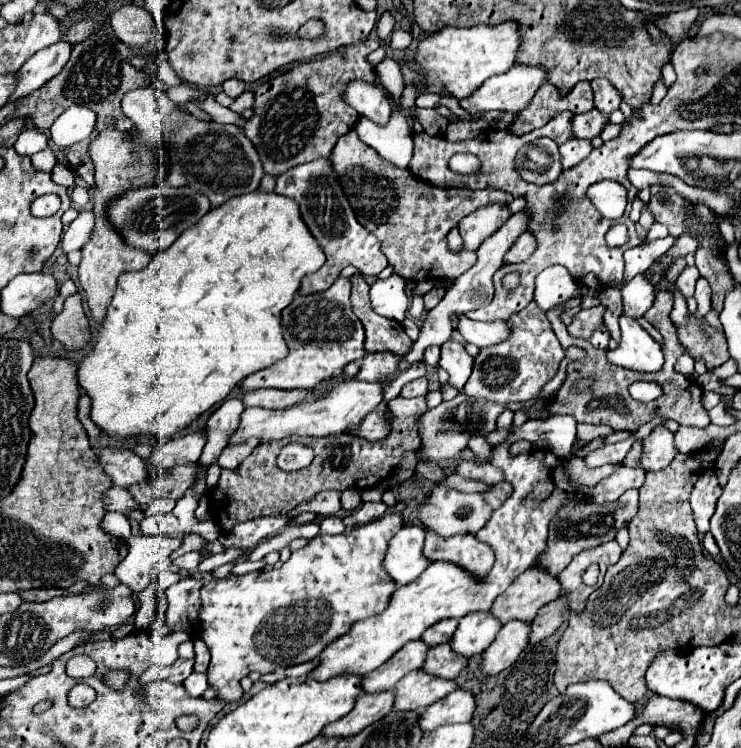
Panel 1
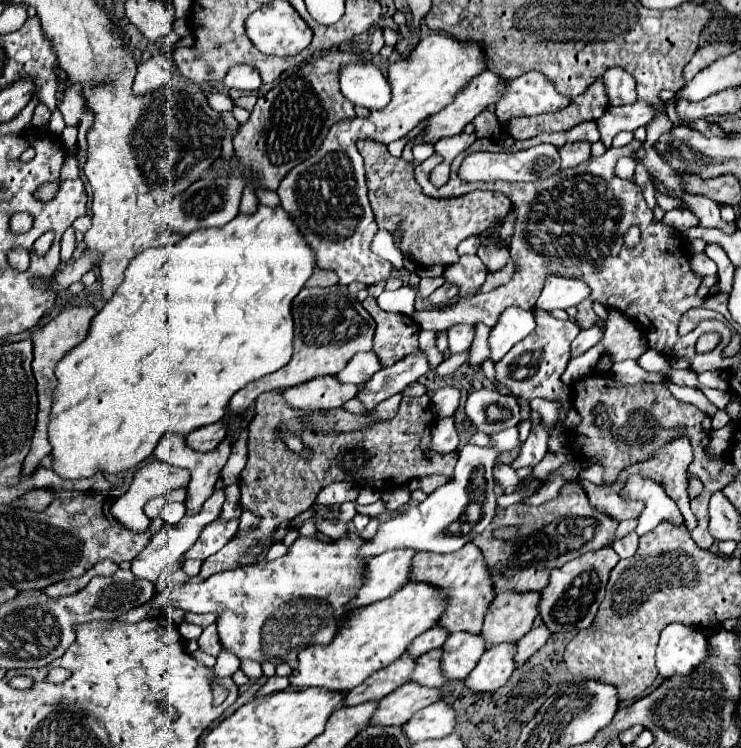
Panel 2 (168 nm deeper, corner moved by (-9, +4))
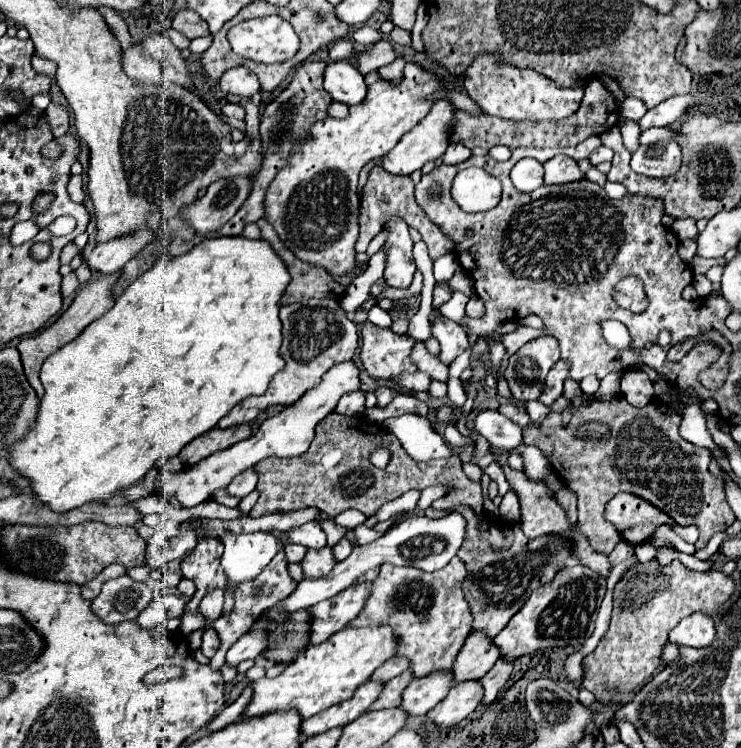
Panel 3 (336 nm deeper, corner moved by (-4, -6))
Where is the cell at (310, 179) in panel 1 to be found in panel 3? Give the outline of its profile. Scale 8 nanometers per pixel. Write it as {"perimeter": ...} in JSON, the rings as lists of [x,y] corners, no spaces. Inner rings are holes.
{"perimeter":[[[406,63],[404,77],[400,83],[380,79],[370,85],[370,93],[366,95],[366,103],[360,103],[360,107],[350,107],[350,115],[346,119],[324,119],[322,123],[316,123],[310,131],[310,139],[306,147],[300,147],[292,157],[288,167],[278,171],[276,179],[270,183],[266,193],[266,219],[276,229],[278,237],[284,241],[284,245],[300,259],[310,265],[318,265],[326,269],[332,277],[338,281],[350,281],[354,277],[354,271],[358,267],[356,263],[356,241],[360,233],[360,199],[358,199],[358,175],[360,169],[374,161],[376,157],[384,157],[396,143],[402,139],[406,131],[410,131],[414,125],[418,125],[426,113],[432,109],[434,99],[428,99],[428,95],[444,91],[444,79],[436,73],[424,69],[418,63]]]}

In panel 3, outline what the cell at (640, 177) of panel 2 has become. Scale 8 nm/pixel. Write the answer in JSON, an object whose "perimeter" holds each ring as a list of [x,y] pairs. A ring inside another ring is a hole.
{"perimeter":[[[636,121],[622,123],[620,133],[622,133],[622,139],[624,139],[624,147],[630,153],[636,153],[638,147],[640,147],[640,127],[638,127],[638,123]]]}

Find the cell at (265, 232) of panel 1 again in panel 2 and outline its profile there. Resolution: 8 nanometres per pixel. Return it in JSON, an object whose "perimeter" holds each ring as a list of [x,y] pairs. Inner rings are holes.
{"perimeter":[[[259,205],[257,213],[253,215],[237,215],[233,221],[229,221],[223,227],[215,229],[197,229],[195,233],[189,233],[189,237],[183,237],[175,245],[165,245],[157,249],[147,249],[139,253],[125,271],[125,281],[119,285],[115,295],[105,303],[105,307],[93,317],[89,333],[85,341],[77,345],[77,349],[71,349],[59,365],[55,365],[55,377],[57,387],[53,393],[53,409],[49,417],[49,443],[51,443],[51,457],[53,457],[53,471],[67,481],[93,477],[95,473],[121,473],[127,469],[137,467],[141,461],[145,461],[161,437],[169,431],[187,435],[193,429],[199,429],[203,425],[215,423],[223,419],[229,399],[243,389],[247,383],[265,377],[269,373],[279,371],[291,361],[293,355],[293,319],[291,319],[291,301],[295,295],[303,289],[305,281],[311,277],[315,267],[313,249],[307,245],[295,223],[289,219],[289,215],[283,211],[283,207],[265,207]]]}

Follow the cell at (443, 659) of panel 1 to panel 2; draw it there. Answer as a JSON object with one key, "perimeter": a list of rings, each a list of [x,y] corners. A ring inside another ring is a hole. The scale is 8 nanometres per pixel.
{"perimeter":[[[433,649],[425,655],[421,655],[415,661],[415,669],[409,677],[409,681],[415,681],[423,687],[443,687],[445,679],[441,677],[441,669],[439,669],[439,661],[441,661],[441,649]]]}

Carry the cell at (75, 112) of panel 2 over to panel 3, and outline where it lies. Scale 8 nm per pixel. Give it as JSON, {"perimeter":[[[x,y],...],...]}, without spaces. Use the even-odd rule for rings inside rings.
{"perimeter":[[[38,55],[32,57],[32,67],[34,67],[38,73],[46,75],[46,77],[54,77],[54,73],[56,73],[56,65],[50,63],[50,61],[46,61],[46,59],[42,59],[42,57],[38,57]]]}

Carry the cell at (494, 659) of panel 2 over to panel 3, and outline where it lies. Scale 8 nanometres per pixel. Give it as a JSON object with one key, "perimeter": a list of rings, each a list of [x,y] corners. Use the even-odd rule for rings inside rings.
{"perimeter":[[[478,679],[462,681],[450,689],[450,695],[442,699],[432,711],[428,711],[428,719],[438,727],[450,727],[466,719],[480,703],[482,703],[484,687]]]}

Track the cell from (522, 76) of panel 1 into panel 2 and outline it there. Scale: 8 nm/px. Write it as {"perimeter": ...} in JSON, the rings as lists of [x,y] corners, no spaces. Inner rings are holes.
{"perimeter":[[[491,71],[479,73],[467,89],[459,91],[455,95],[455,101],[451,101],[445,109],[431,115],[427,125],[421,129],[423,143],[437,143],[443,137],[453,137],[463,133],[465,125],[471,123],[481,111],[487,109],[489,103],[495,103],[499,99],[499,77]]]}

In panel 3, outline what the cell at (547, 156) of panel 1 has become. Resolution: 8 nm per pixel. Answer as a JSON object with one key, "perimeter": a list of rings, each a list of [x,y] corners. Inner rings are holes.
{"perimeter":[[[524,157],[512,167],[510,181],[518,191],[530,193],[530,191],[538,189],[540,185],[544,185],[544,167],[540,161]]]}

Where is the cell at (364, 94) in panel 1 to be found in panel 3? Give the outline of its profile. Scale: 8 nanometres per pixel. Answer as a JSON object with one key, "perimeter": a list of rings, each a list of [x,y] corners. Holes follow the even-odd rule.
{"perimeter":[[[350,61],[328,63],[326,75],[324,75],[324,87],[334,101],[340,101],[346,105],[362,103],[368,93],[364,75]]]}

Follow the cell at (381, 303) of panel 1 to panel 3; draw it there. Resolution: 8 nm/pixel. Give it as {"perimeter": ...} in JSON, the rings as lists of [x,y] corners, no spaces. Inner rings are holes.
{"perimeter":[[[374,305],[368,313],[368,321],[378,325],[378,327],[390,327],[392,325],[392,315],[390,315],[390,311],[384,311],[378,305]]]}

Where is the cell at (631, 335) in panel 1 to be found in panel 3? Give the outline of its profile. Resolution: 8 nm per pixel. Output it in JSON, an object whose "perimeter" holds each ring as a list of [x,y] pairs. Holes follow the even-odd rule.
{"perimeter":[[[638,369],[626,371],[626,375],[622,377],[622,395],[630,401],[630,405],[644,407],[654,397],[654,389],[648,373]]]}

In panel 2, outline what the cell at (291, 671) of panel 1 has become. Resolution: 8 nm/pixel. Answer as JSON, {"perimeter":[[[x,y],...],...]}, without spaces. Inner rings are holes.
{"perimeter":[[[273,675],[267,679],[267,683],[259,689],[257,695],[269,695],[269,693],[275,693],[275,691],[283,691],[289,687],[289,681],[287,677],[279,677],[279,675]]]}

